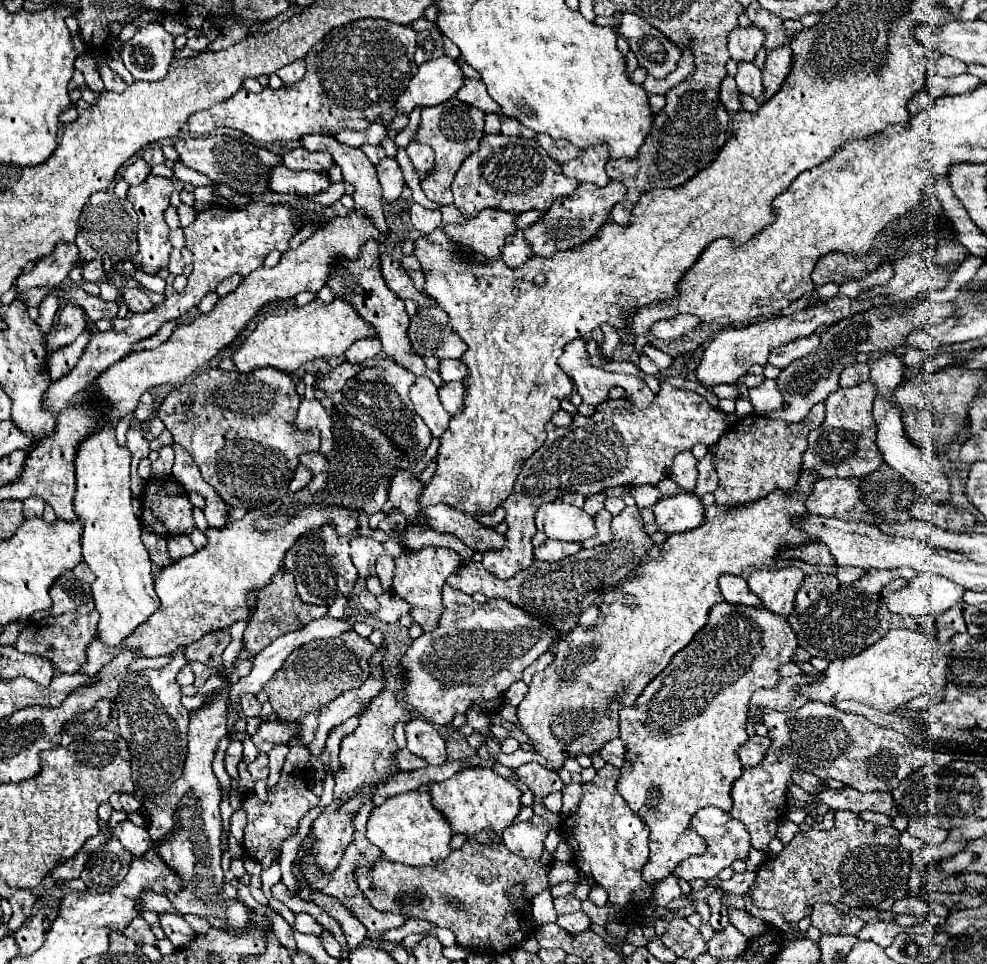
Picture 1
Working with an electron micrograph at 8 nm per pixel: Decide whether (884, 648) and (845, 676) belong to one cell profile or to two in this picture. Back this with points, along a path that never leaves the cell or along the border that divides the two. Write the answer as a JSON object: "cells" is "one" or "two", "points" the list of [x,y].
{"cells":"one","points":[[864,665]]}

